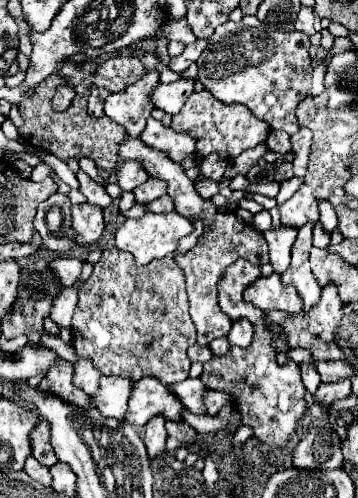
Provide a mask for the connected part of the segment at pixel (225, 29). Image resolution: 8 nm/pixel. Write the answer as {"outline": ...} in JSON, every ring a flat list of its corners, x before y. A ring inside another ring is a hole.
{"outline":[[243,16,241,22,221,24,209,38,203,56,197,60,197,80,225,104,245,104,271,128,293,134,299,130,295,108,311,90,309,46,309,38,303,32,271,32,267,26,263,28,257,16]]}

